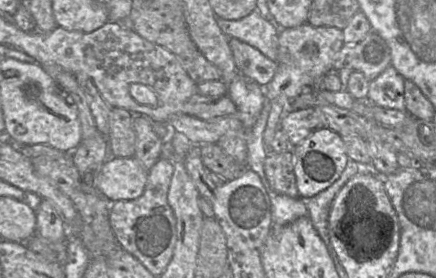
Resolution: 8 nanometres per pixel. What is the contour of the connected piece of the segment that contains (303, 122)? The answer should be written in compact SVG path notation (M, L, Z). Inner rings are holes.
M318 108L290 111L281 122L291 145L296 147L314 132L326 128L326 120Z

